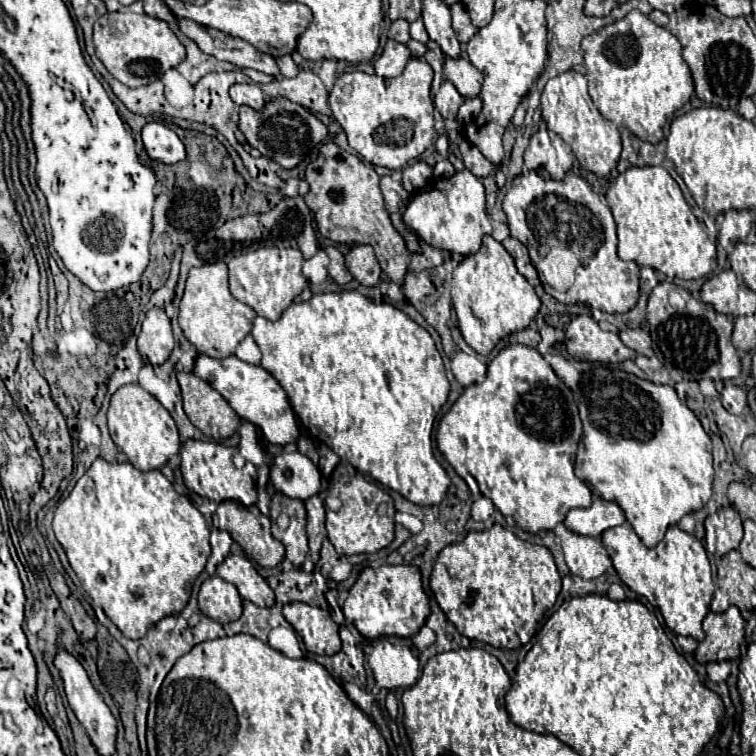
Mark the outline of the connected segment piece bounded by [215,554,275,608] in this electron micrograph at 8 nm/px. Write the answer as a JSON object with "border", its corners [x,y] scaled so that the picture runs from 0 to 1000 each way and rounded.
{"border":[[[303,733],[284,754],[284,762],[295,765],[298,770],[311,772],[321,794],[340,799],[343,804],[353,804],[364,799],[364,786],[356,778],[353,767],[343,762],[337,749],[324,735]]]}

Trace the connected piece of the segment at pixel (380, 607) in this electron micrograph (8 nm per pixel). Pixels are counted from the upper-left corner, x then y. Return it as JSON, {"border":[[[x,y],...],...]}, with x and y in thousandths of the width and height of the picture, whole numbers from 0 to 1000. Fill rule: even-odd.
{"border":[[[552,749],[480,751],[462,780],[462,788],[454,799],[454,812],[456,820],[488,847],[501,841],[549,841],[570,812],[567,788],[557,770],[557,754]]]}

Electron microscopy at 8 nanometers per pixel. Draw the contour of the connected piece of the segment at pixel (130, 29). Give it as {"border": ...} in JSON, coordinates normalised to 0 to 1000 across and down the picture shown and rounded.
{"border":[[[142,16],[123,34],[123,56],[128,77],[165,114],[187,114],[205,108],[216,95],[231,90],[245,77],[245,63],[224,40],[221,29],[194,19]]]}

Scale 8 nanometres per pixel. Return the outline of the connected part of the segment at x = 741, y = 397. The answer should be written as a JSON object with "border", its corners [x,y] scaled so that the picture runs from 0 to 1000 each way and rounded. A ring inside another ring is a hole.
{"border":[[[962,505],[956,519],[954,519],[954,532],[962,545],[967,548],[980,548],[988,540],[988,521],[983,513]]]}

